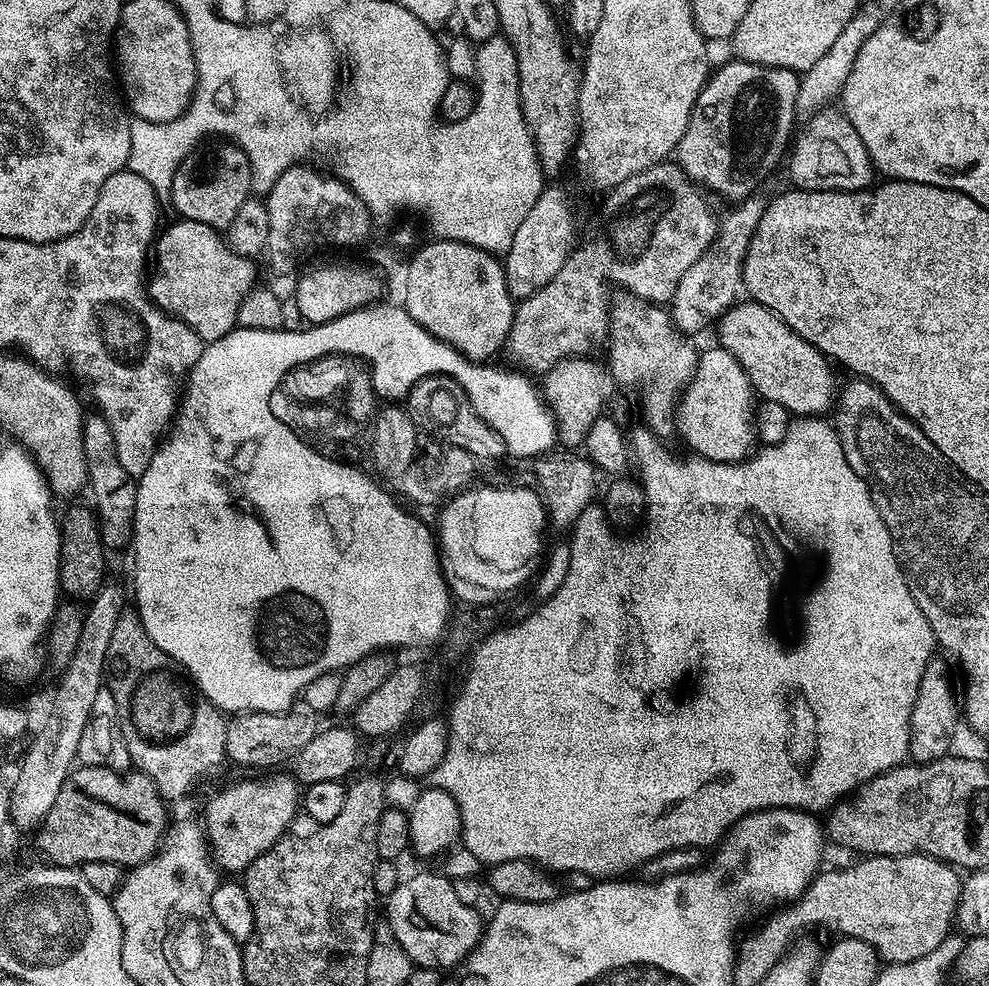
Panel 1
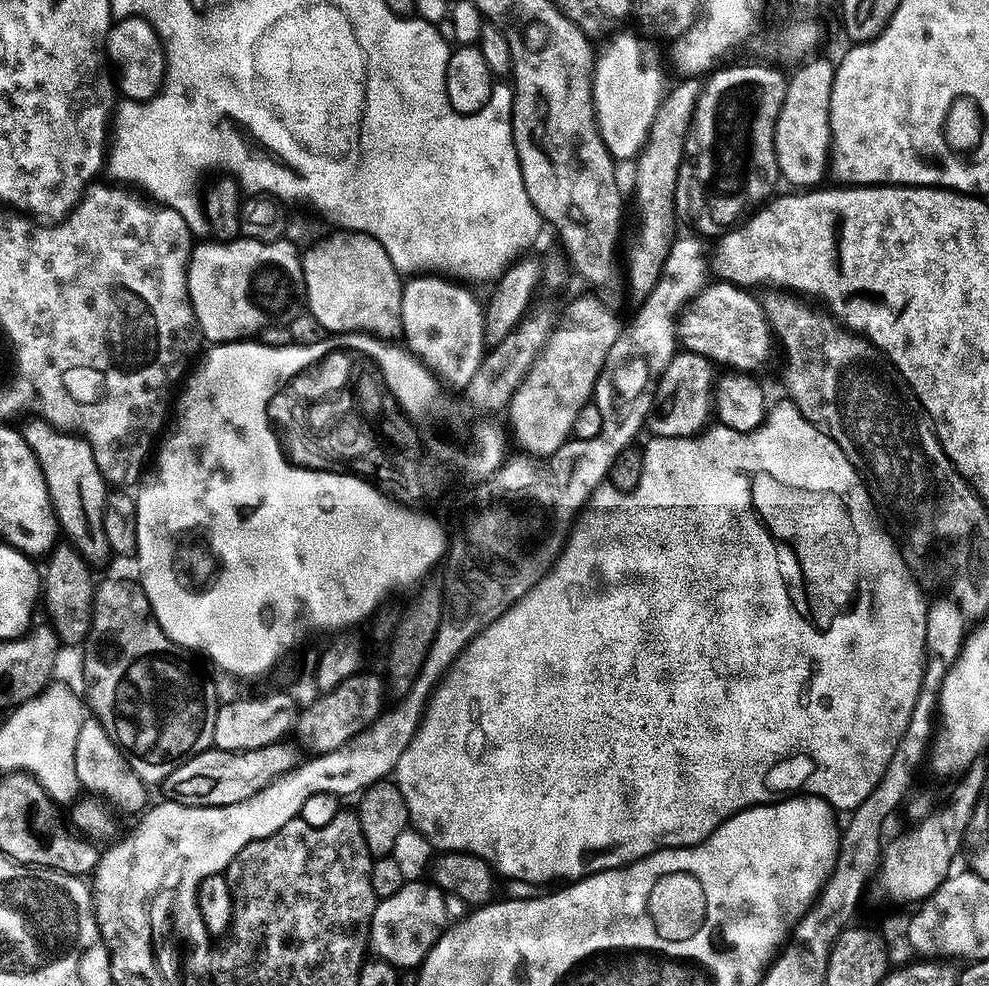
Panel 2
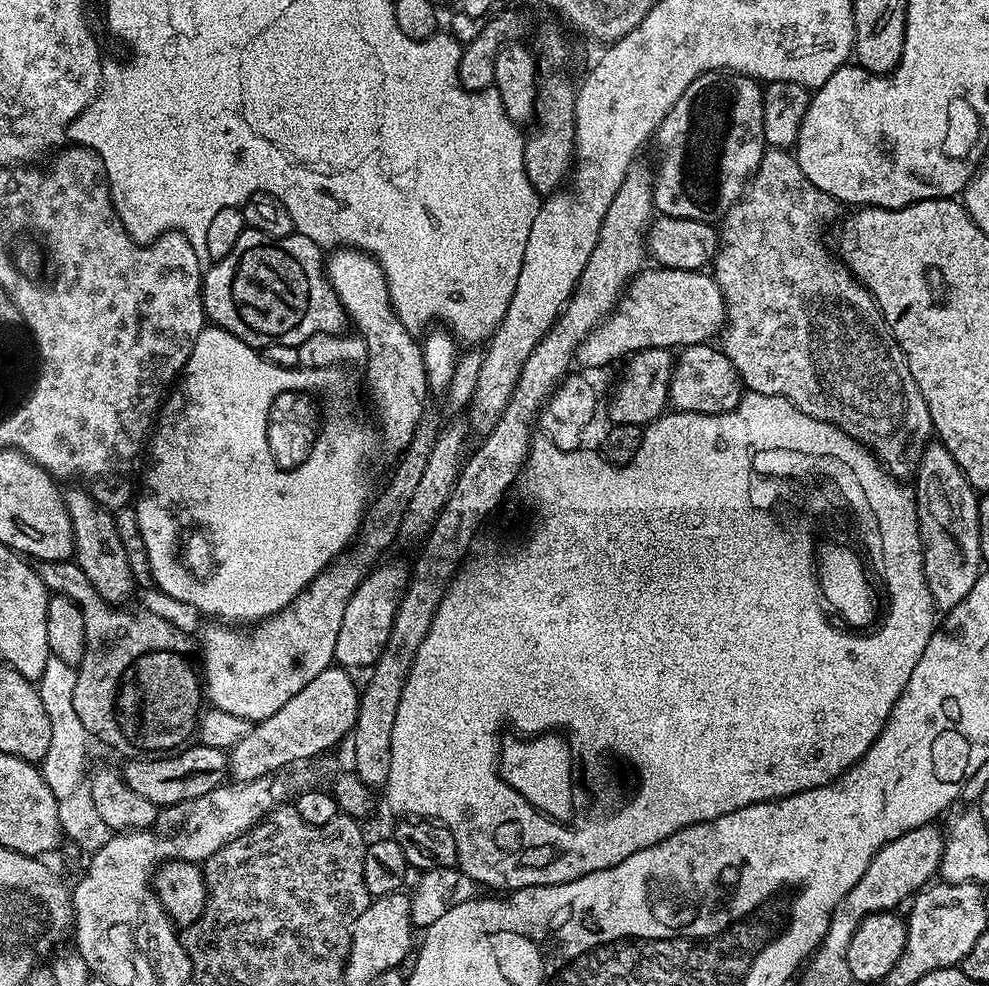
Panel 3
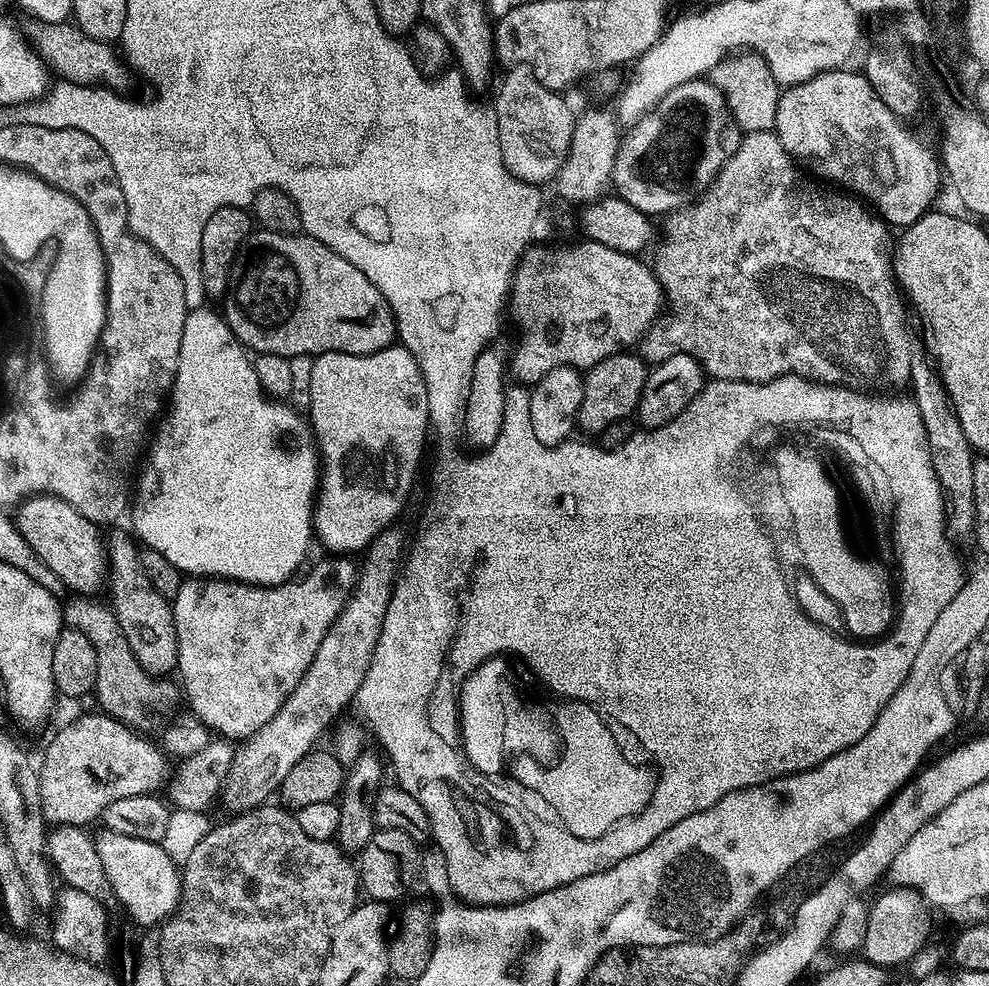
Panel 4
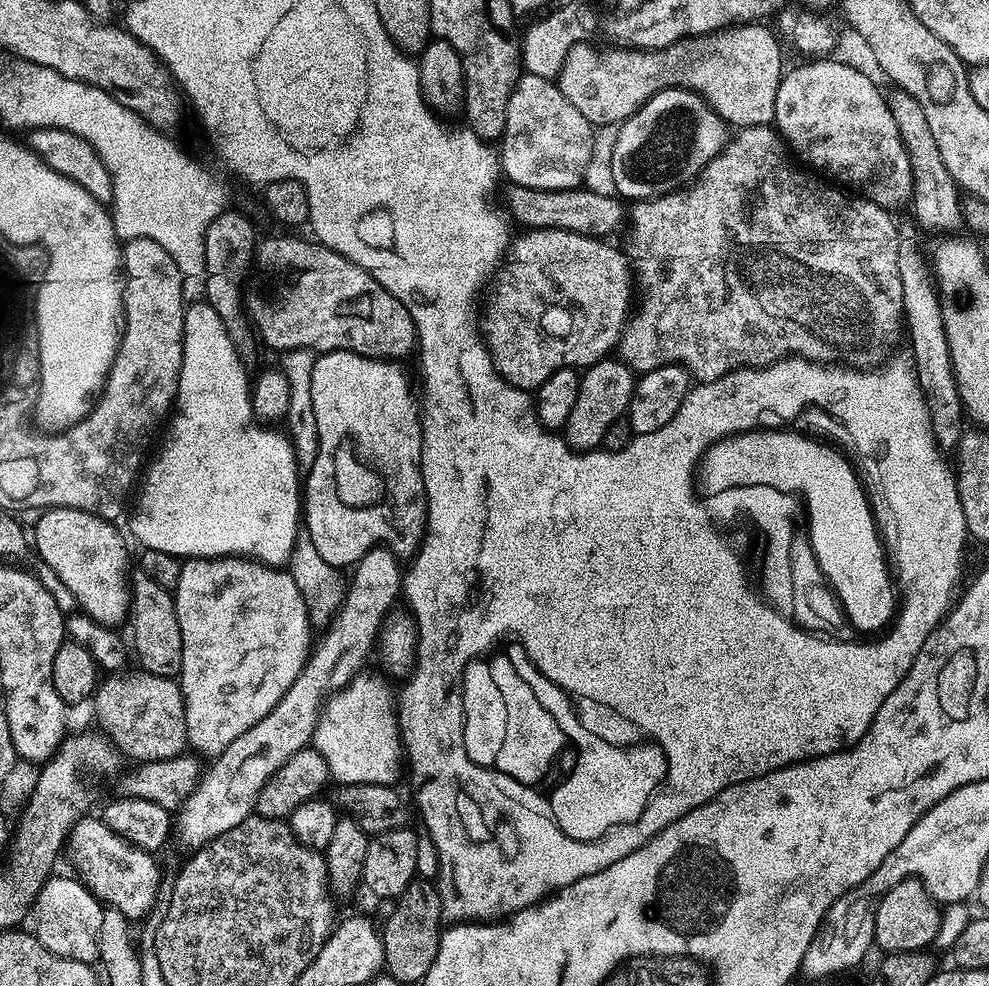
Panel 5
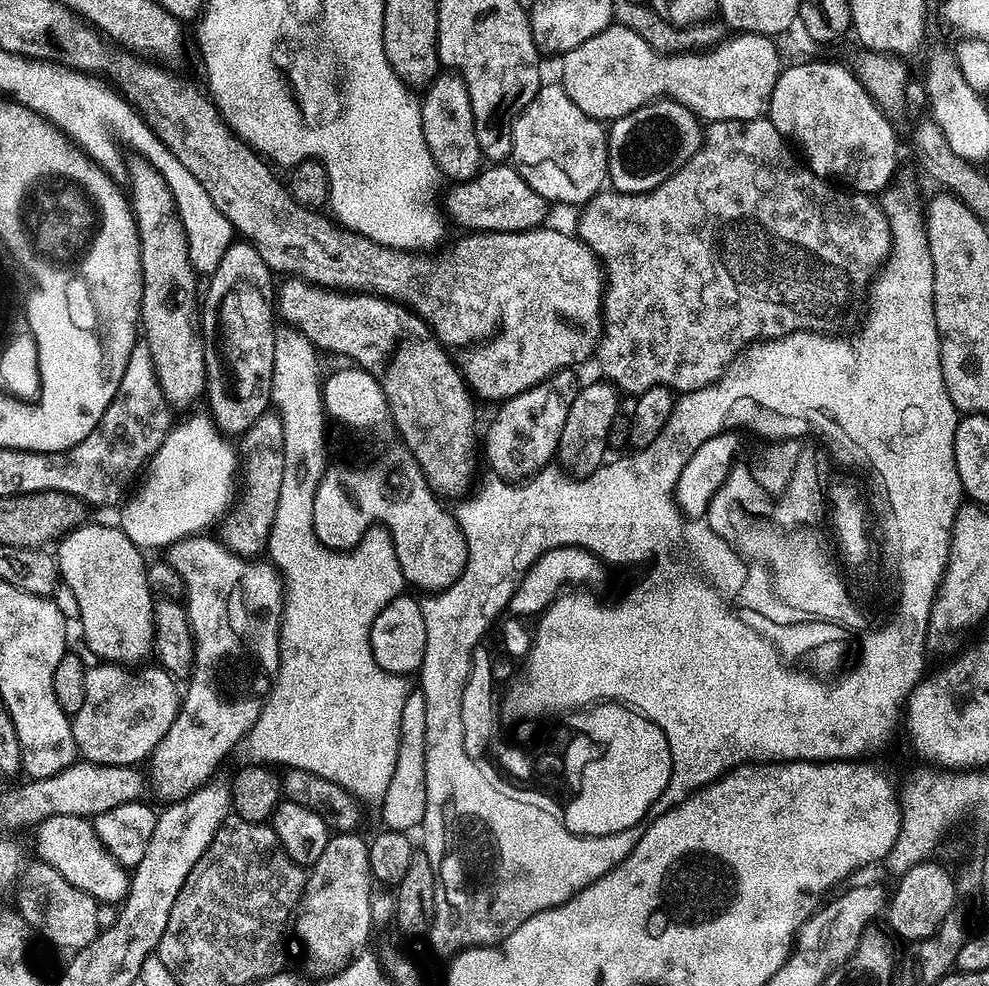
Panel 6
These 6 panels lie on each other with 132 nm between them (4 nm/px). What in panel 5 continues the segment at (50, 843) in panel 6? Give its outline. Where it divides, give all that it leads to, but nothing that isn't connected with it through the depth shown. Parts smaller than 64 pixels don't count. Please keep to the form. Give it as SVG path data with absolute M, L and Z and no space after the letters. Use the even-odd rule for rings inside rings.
M92 814L81 815L80 819L73 824L68 831L66 839L66 856L72 859L72 864L76 867L75 875L81 884L105 905L117 908L127 918L129 922L139 921L145 917L155 898L156 887L162 874L158 872L156 866L157 857L150 852L143 852L138 846L128 844L119 836L109 830L103 819L92 817Z

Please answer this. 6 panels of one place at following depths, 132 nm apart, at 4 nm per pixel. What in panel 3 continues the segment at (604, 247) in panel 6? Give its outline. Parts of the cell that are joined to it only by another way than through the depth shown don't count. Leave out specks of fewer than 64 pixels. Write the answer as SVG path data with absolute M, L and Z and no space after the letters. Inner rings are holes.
M769 147L764 153L762 162L758 166L756 175L748 181L748 187L740 196L740 201L731 208L724 216L718 228L718 251L714 261L714 279L716 285L722 290L724 299L724 310L726 323L722 329L722 350L730 362L734 362L734 370L738 370L740 381L749 392L766 394L767 396L781 396L791 402L795 408L802 410L802 414L810 414L810 418L825 420L827 424L834 424L841 428L851 440L863 444L881 465L886 469L889 476L901 478L900 476L915 477L916 471L920 469L922 454L928 447L934 436L930 410L926 406L926 398L918 390L914 382L914 374L910 374L910 366L893 338L880 307L876 305L873 298L864 285L844 267L843 263L835 255L828 253L826 245L820 241L820 235L824 227L836 216L838 202L830 194L818 190L806 174L802 174L802 166L798 166L795 155L791 151Z

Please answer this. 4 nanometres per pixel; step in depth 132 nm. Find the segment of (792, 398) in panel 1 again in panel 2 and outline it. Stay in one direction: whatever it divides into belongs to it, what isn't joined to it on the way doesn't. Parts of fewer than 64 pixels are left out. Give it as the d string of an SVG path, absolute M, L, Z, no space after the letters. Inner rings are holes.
M727 282L709 283L701 287L692 297L690 303L680 312L675 333L679 343L687 351L696 352L699 356L705 356L710 362L720 366L727 366L732 370L754 370L758 362L768 352L768 340L770 341L770 330L763 316L763 309L758 300L754 300L748 293L741 290L737 285Z

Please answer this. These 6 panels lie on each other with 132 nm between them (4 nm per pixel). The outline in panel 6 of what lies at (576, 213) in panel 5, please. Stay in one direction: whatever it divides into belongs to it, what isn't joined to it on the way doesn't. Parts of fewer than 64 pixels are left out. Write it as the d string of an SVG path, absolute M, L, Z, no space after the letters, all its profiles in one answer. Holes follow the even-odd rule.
M496 162L476 173L475 180L465 180L451 185L452 189L444 196L443 215L453 220L460 230L472 232L529 232L531 228L541 227L548 216L549 201L538 194L523 178L516 173L515 168L508 162Z

